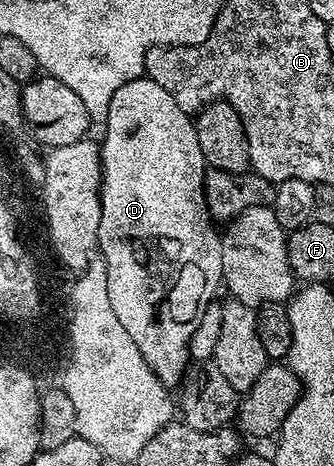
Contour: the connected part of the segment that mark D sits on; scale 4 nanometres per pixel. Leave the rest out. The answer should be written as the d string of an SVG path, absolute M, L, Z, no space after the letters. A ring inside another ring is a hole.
M146 76L134 78L115 94L105 119L106 126L107 135L101 138L101 157L103 159L101 199L103 212L97 235L97 250L98 253L103 253L101 261L107 268L109 304L113 304L113 312L117 315L117 320L121 320L125 332L129 332L129 337L137 344L148 369L155 374L164 387L170 388L170 386L175 385L175 387L178 387L188 373L187 361L191 358L191 337L195 334L195 325L206 316L207 305L214 300L215 293L221 290L221 283L223 282L221 234L219 230L214 230L216 227L213 225L213 219L207 209L203 153L199 147L192 115L185 113L177 105L177 100L173 100L173 96L169 96L169 92L165 92L165 88L161 88L161 84L157 84L152 78Z

